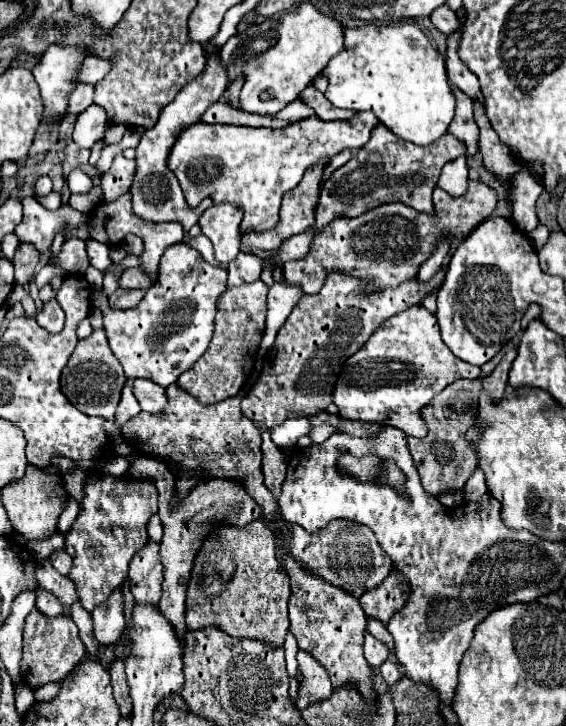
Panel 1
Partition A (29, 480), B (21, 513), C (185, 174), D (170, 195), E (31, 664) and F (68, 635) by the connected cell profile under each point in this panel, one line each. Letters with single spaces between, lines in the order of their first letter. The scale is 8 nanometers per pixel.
A B
C
D
E F

